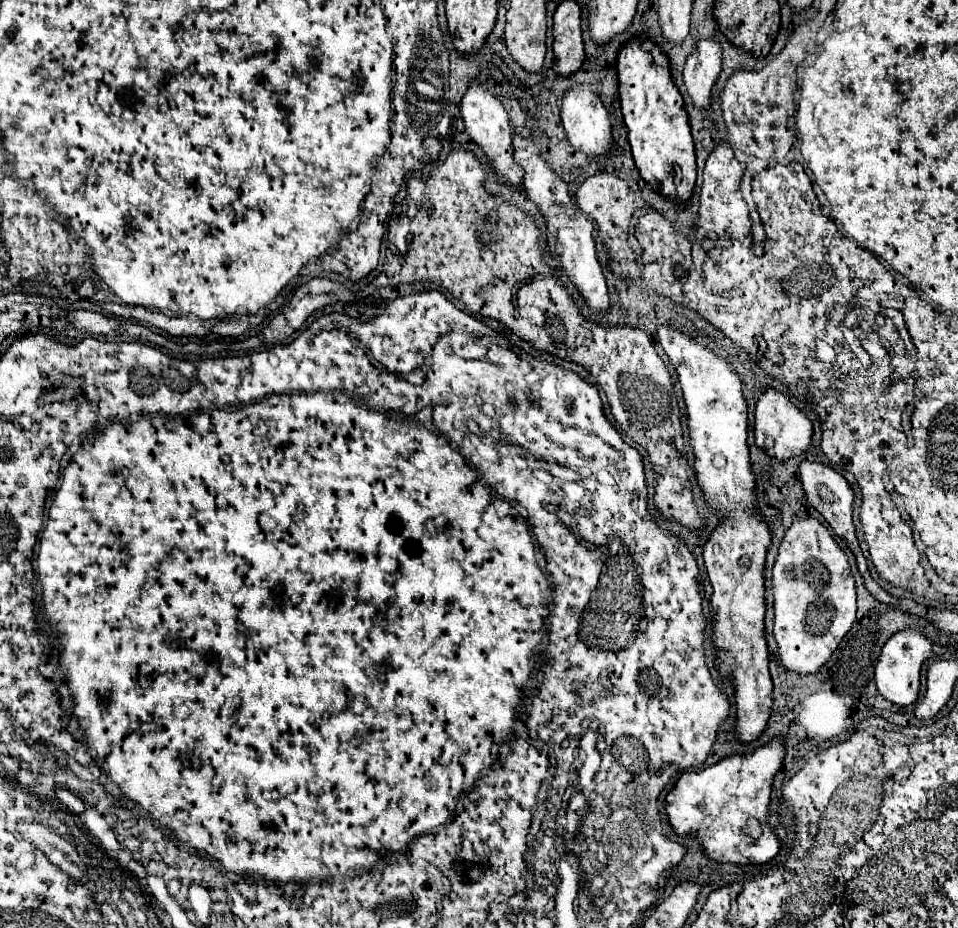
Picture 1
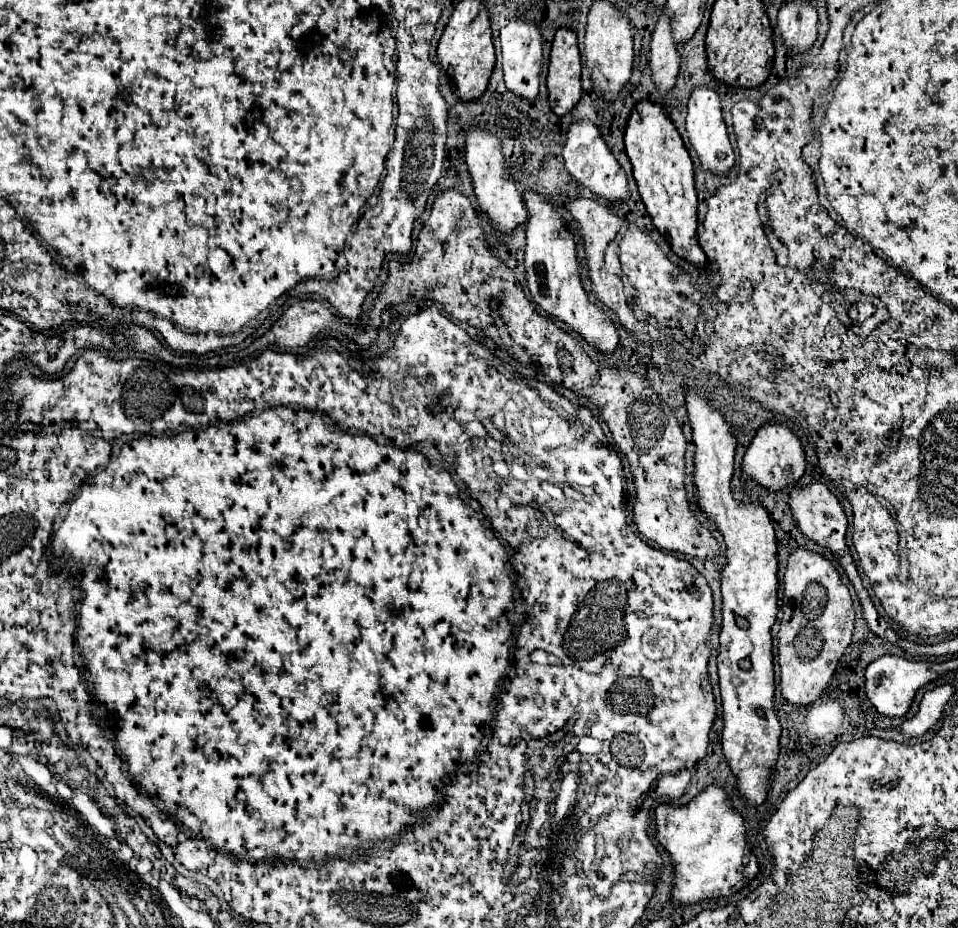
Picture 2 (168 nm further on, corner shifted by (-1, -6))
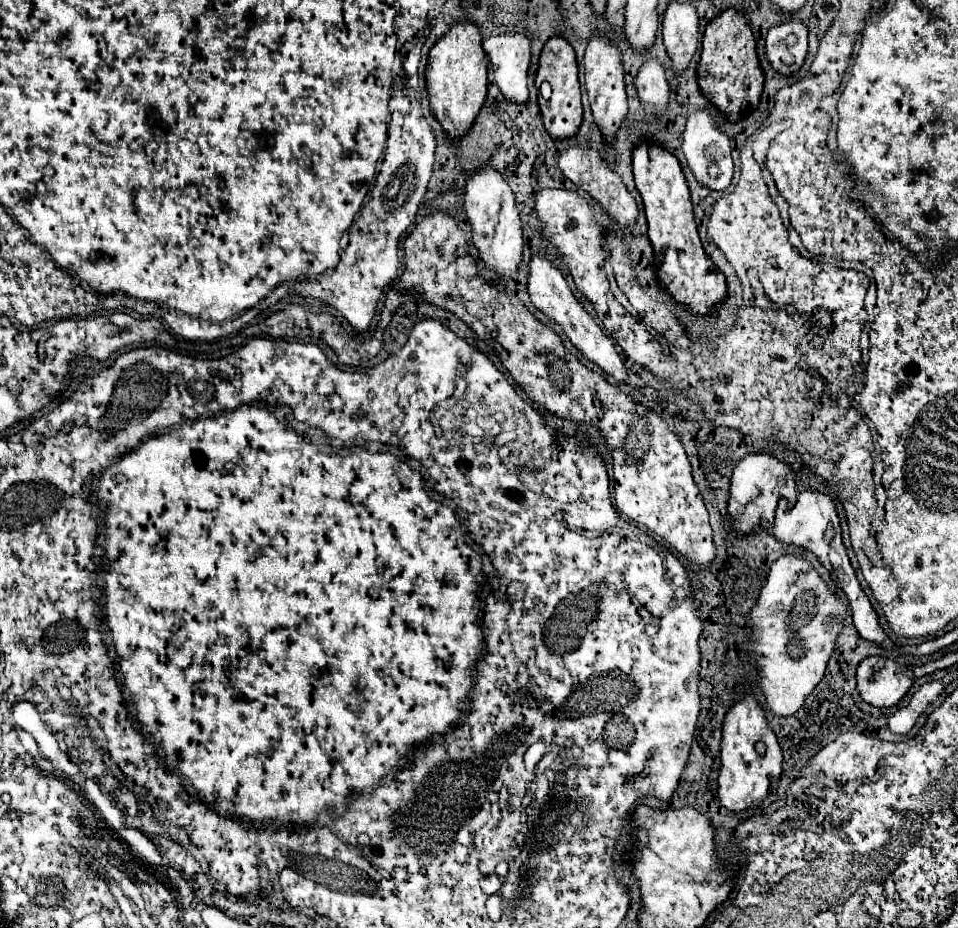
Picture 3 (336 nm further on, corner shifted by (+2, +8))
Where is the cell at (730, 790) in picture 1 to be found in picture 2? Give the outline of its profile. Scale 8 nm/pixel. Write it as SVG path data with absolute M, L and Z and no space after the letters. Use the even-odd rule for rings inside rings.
M718 785L706 787L684 807L658 805L654 815L656 839L670 853L674 865L670 891L674 907L688 907L706 899L730 897L758 875L758 861L746 843L744 819L728 805L726 793Z

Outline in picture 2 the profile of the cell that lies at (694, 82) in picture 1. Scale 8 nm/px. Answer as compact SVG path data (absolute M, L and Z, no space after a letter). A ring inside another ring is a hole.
M696 87L690 95L688 101L688 117L686 117L686 131L688 131L688 139L690 145L694 147L694 151L698 153L698 159L702 163L702 169L708 175L714 177L724 177L730 173L730 169L734 167L734 151L728 139L728 131L726 125L722 121L722 111L720 111L720 97L716 91L708 89L708 87Z

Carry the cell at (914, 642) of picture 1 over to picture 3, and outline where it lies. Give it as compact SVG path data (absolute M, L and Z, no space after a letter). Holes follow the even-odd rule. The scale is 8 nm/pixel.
M865 657L857 667L857 691L863 701L875 707L897 705L913 681L915 675L911 671L905 671L903 665L887 657Z

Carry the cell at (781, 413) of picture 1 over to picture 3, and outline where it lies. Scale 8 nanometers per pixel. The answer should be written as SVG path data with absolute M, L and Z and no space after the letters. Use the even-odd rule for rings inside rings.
M749 453L745 455L731 475L731 497L729 497L729 513L733 517L733 525L739 533L751 533L753 527L773 525L773 513L781 497L789 499L793 505L797 497L795 471L789 463L775 459L769 453Z

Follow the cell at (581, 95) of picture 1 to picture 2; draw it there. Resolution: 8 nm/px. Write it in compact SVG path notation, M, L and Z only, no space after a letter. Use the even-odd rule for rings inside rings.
M580 121L574 123L568 131L568 141L564 145L564 167L566 171L586 189L590 189L592 193L604 197L610 203L626 203L630 199L628 193L628 183L626 183L626 175L622 171L622 167L618 165L618 161L614 159L612 151L608 149L608 145L604 143L604 139L600 137L600 131L596 129L594 123L590 121Z

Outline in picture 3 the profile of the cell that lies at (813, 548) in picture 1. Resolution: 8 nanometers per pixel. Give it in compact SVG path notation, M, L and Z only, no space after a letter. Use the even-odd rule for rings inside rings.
M791 553L771 565L767 583L749 615L749 623L755 627L753 639L740 653L755 656L758 676L763 675L761 689L775 715L793 715L821 681L835 641L845 627L847 605L847 599L821 579L805 557Z

